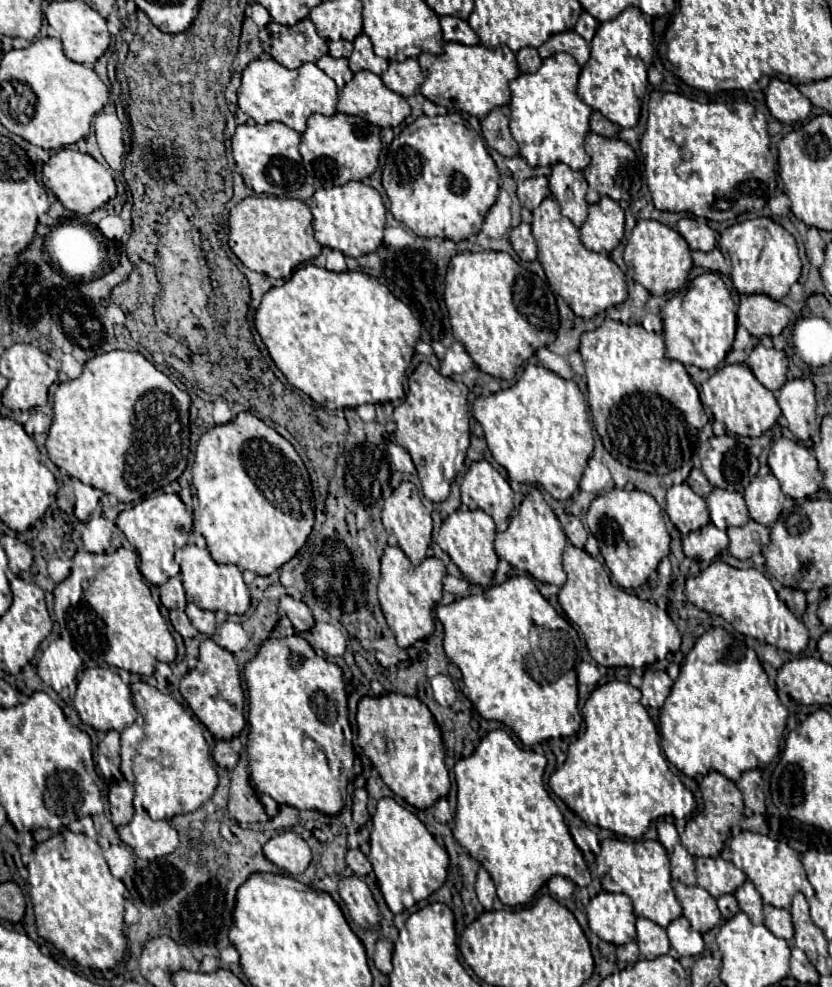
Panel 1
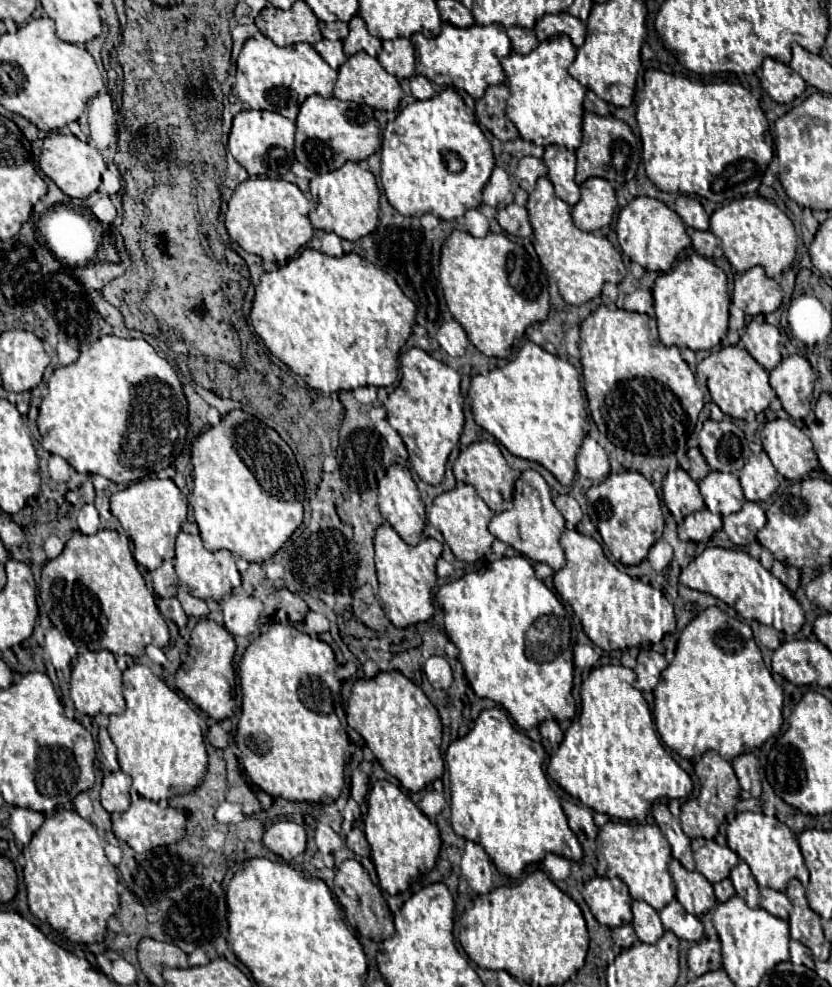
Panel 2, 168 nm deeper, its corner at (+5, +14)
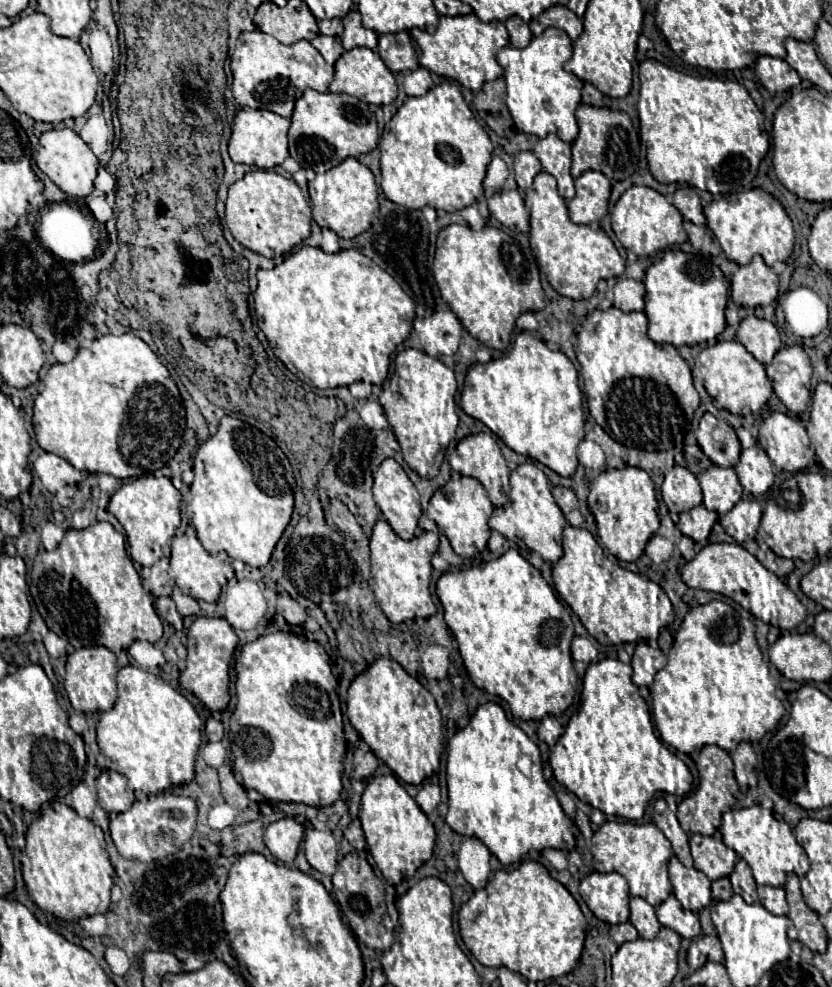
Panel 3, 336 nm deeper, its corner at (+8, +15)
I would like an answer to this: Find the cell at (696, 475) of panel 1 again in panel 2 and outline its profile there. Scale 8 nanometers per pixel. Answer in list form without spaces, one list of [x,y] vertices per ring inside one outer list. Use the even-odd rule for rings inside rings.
[[[697,447],[689,449],[687,455],[681,459],[681,467],[695,479],[695,481],[701,481],[711,469],[707,465],[707,461],[703,461],[703,455],[699,453]]]

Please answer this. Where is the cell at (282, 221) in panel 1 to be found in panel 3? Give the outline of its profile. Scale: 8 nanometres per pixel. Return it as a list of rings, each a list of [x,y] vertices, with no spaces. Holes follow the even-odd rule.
[[[252,170],[228,188],[226,226],[244,248],[256,254],[272,260],[284,258],[310,236],[310,224],[310,200],[302,194],[300,186],[292,178],[284,178],[276,172]]]

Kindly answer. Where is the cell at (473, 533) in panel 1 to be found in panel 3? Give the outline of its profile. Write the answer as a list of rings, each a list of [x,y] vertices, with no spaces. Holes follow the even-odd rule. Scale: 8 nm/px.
[[[454,474],[452,480],[444,488],[434,492],[430,506],[426,510],[426,516],[438,524],[440,532],[450,540],[452,550],[458,556],[470,558],[470,556],[474,556],[486,548],[486,542],[490,538],[488,520],[490,520],[492,512],[494,512],[494,506],[488,500],[488,494],[482,488],[482,484],[474,478]]]

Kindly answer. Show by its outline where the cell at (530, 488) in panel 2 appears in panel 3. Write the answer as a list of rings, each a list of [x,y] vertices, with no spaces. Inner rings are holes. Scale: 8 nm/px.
[[[526,462],[512,472],[510,486],[512,490],[508,494],[508,502],[500,508],[494,508],[494,514],[490,516],[490,528],[512,540],[518,548],[536,552],[546,562],[558,562],[562,558],[562,530],[566,526],[566,518],[552,498],[548,478],[538,466]]]

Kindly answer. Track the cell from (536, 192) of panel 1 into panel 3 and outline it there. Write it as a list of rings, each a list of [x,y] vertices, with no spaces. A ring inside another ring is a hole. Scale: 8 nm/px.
[[[520,152],[514,158],[514,172],[516,172],[516,182],[522,190],[532,186],[532,180],[538,172],[542,172],[540,168],[540,160],[536,160],[536,156],[532,152]]]

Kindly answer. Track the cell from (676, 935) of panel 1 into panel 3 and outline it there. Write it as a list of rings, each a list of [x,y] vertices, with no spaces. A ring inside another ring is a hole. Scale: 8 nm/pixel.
[[[670,896],[666,902],[662,902],[656,908],[656,916],[658,916],[658,922],[662,926],[672,928],[682,938],[696,938],[700,934],[698,916],[688,912],[688,910],[684,910],[674,896]]]

